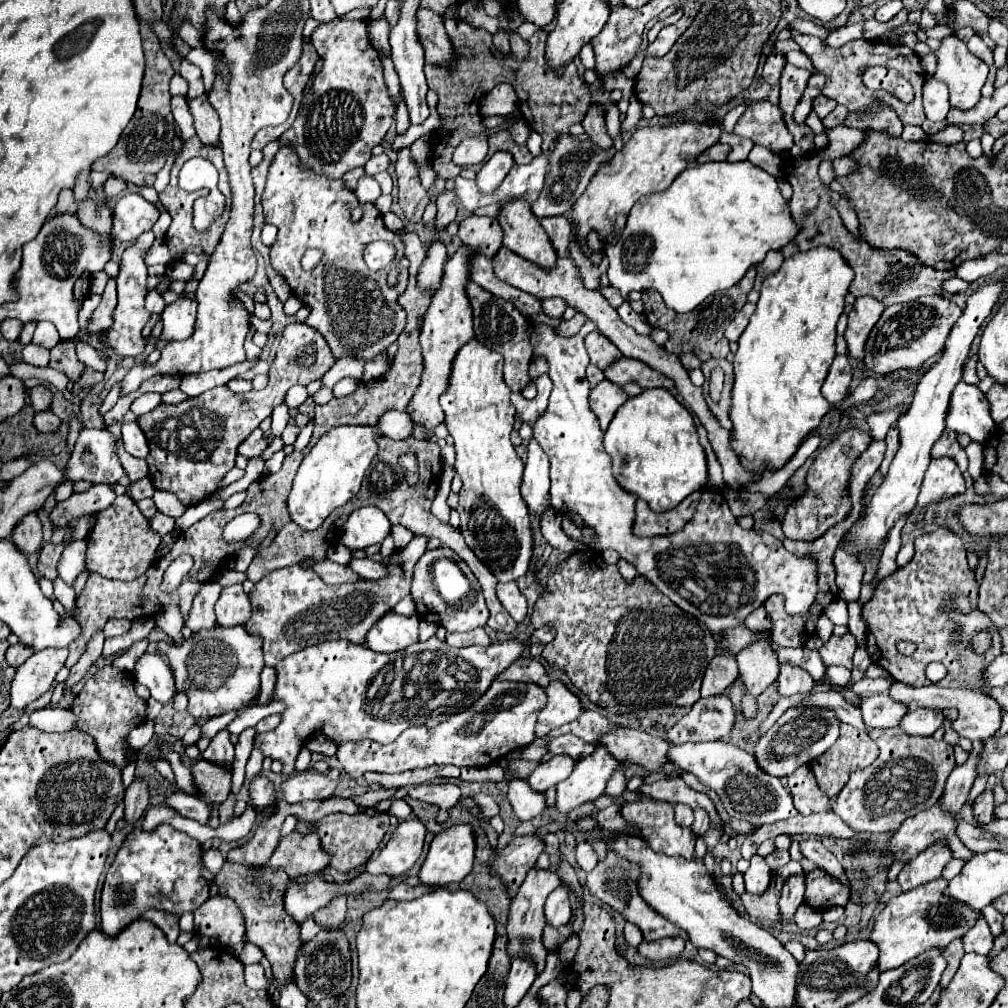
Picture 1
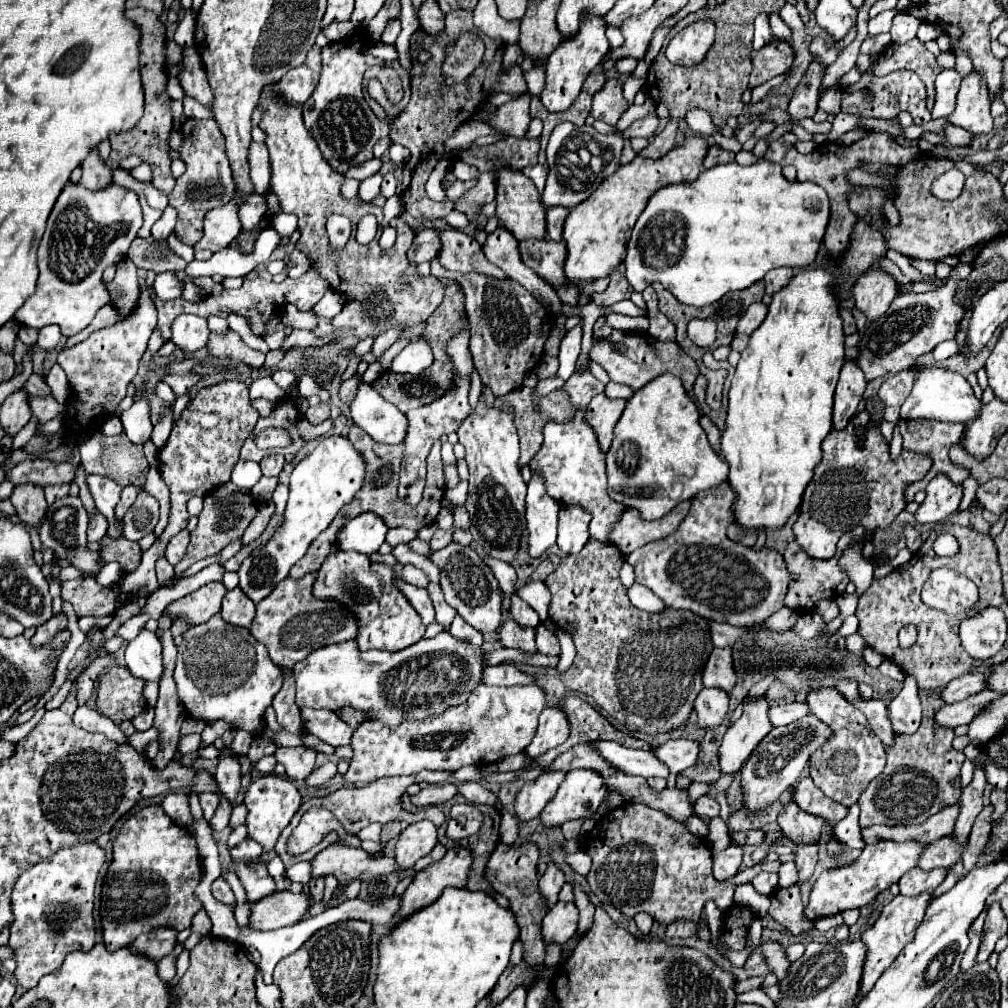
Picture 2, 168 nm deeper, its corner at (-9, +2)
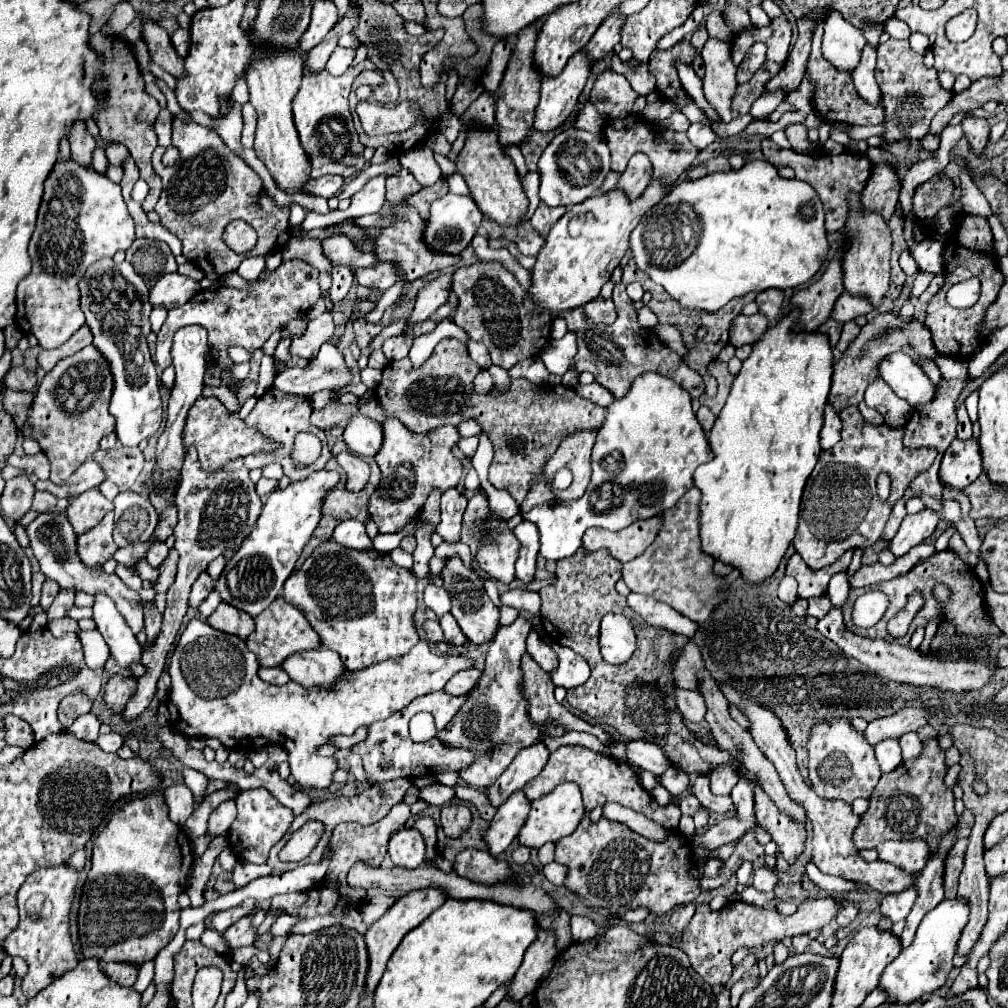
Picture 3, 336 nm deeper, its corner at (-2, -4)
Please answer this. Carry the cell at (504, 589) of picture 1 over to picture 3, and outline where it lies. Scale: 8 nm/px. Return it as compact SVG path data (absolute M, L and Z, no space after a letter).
M517 618L513 624L501 626L497 630L493 644L489 646L487 664L479 680L479 688L469 694L469 700L459 710L459 716L455 716L455 720L451 720L451 724L447 724L443 732L439 732L439 736L443 736L443 742L447 744L467 744L467 748L475 748L479 752L483 752L483 748L489 748L491 744L499 744L493 756L487 756L487 760L483 760L481 756L479 764L471 764L471 768L459 774L461 780L469 786L483 788L493 784L513 762L515 754L521 748L531 746L541 738L539 730L529 720L527 702L519 694L519 658L525 652L525 638L529 632L531 624L525 618Z

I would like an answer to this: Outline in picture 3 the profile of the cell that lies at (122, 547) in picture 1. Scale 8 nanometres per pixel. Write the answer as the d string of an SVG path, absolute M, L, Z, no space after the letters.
M35 572L35 574L32 575L32 605L38 606L39 601L41 598L41 584L47 580L47 576L43 574L43 572Z

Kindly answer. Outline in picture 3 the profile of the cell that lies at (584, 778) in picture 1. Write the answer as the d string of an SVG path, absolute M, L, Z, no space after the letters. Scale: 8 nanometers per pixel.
M563 782L553 792L531 804L529 818L519 832L519 842L529 848L541 848L545 842L557 842L559 838L571 834L579 826L583 816L585 816L585 806L579 786L573 782Z

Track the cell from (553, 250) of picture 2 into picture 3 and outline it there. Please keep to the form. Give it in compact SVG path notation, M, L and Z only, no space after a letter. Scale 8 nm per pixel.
M523 222L517 228L515 244L517 244L517 248L519 248L521 254L525 254L525 256L537 256L541 252L543 244L545 244L545 238L537 236L537 232L531 228L529 222Z

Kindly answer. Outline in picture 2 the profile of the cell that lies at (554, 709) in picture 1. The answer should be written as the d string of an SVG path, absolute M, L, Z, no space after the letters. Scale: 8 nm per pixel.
M556 706L544 708L540 714L540 724L538 724L536 736L530 742L530 746L526 748L526 754L532 760L536 760L538 756L548 752L550 748L562 744L568 738L568 732L570 732L570 728L568 728L566 714Z

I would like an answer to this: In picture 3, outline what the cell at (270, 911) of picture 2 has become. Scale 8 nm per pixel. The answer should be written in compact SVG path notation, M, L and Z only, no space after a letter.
M245 916L243 920L239 920L231 928L227 928L225 938L231 948L251 946L257 940L257 928L251 922L253 922L253 916Z

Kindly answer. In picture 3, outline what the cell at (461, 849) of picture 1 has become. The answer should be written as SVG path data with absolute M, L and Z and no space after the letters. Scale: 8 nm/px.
M423 888L423 890L413 890L413 892L407 892L405 896L397 898L395 904L367 930L365 934L365 942L367 942L367 950L371 952L371 970L369 970L369 980L367 980L367 986L369 986L369 992L375 990L377 982L381 980L383 972L385 972L385 966L387 966L387 960L389 956L393 954L393 950L399 946L399 942L403 940L403 936L413 930L415 926L419 926L433 910L437 910L439 906L443 906L443 902L447 900L447 892L443 892L443 888Z

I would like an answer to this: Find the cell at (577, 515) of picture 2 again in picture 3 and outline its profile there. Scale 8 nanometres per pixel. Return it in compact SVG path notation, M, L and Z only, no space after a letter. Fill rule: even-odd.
M645 372L631 384L629 394L615 400L607 410L595 444L593 476L587 492L579 500L535 506L523 518L539 526L539 554L557 562L581 546L581 538L591 526L623 530L635 520L669 510L693 486L695 468L709 458L707 438L691 410L691 396L673 380L657 372ZM643 484L645 492L635 492Z

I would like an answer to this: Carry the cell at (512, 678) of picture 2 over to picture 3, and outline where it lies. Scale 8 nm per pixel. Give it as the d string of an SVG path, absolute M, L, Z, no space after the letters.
M471 668L471 670L461 670L461 672L457 672L457 674L447 682L447 688L443 688L443 690L449 692L449 694L453 694L453 696L469 694L469 692L479 684L481 676L483 676L483 672L481 672L481 670L475 670L475 668Z

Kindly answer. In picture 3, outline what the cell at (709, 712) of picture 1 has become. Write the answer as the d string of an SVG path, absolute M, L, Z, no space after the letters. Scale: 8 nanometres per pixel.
M677 688L677 708L681 710L683 718L689 722L703 722L707 714L707 706L703 702L703 696L699 692L687 692Z

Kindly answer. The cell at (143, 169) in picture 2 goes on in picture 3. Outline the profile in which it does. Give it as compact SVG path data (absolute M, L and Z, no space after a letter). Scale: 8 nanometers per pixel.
M139 178L137 182L135 182L135 186L133 186L133 192L131 192L131 198L135 200L135 202L143 202L145 198L147 198L147 194L149 194L149 184L143 180L143 178Z

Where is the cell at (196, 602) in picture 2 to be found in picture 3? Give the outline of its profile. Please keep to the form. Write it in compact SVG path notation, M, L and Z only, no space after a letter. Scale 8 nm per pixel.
M203 572L199 576L199 580L193 584L193 590L191 590L191 596L189 596L189 608L197 610L201 606L201 602L213 592L213 586L215 586L215 582L211 580L211 576L207 572Z

